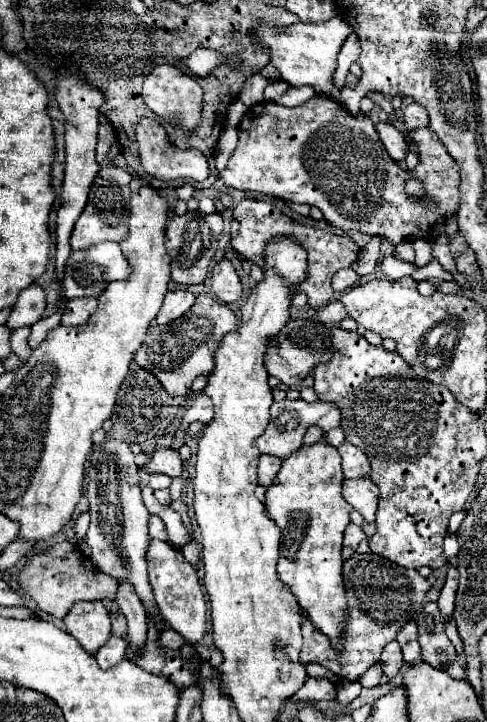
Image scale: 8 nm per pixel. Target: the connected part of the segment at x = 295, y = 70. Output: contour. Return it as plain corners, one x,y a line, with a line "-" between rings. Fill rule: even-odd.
333,16
329,22
323,24
291,24
285,28
279,26
267,26
261,22
255,30
251,30
249,38
257,44
269,50
271,64
281,70
281,76
291,86
313,86
317,94
327,94
335,100
339,100
339,88
331,84
331,76
337,68
337,52
343,46
345,38
351,34
351,28
341,16

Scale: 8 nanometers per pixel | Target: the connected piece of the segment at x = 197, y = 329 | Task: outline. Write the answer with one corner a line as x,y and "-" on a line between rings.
201,294
197,296
197,302
175,322
167,326
151,326
147,330
143,346
135,352
135,362
153,372
169,396
185,396
197,376
211,374
215,348
219,348
225,334
237,328
237,316
227,304
221,304
211,294

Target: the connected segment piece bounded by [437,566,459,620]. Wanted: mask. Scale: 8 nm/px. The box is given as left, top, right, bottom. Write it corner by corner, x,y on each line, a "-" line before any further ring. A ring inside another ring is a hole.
451,566
449,572
447,572
445,586
443,586
443,590
441,590
441,594
439,594
439,600
437,600
439,610
441,610
441,616
443,616
445,620
451,620
451,616
453,616
455,592
457,592
457,580
459,580
459,570

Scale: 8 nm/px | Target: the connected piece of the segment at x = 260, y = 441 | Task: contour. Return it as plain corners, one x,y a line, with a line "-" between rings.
281,400
281,402
273,402
271,406
271,420
267,430
257,438
257,448
261,454
271,454
277,458
287,458
295,448
299,448
303,444
303,434
307,426
319,426
325,432
341,426
341,410
339,406
331,404
331,402
305,402
305,400

